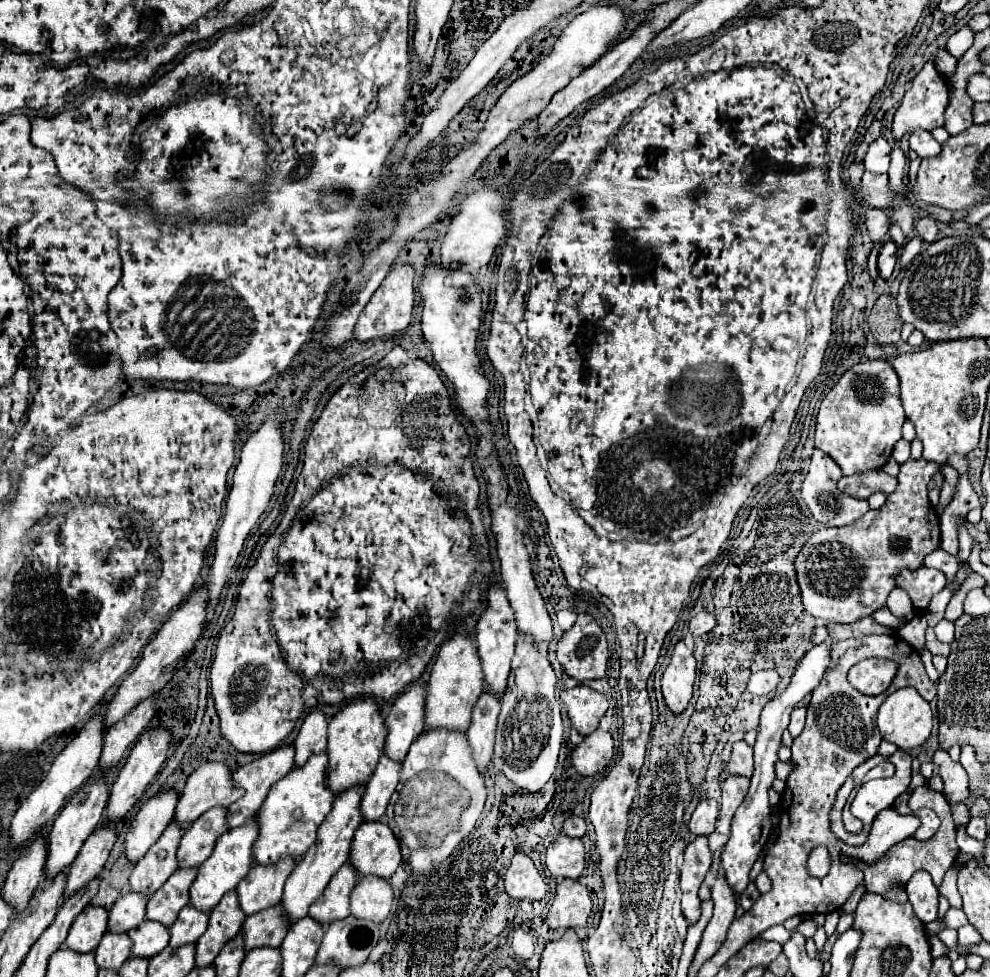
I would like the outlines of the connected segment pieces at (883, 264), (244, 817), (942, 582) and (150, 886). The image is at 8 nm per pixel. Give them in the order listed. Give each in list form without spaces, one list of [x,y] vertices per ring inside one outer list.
[[[886,240],[880,248],[880,254],[878,254],[878,272],[882,278],[890,278],[894,266],[896,266],[896,244],[894,240]]]
[[[292,744],[280,746],[280,748],[272,750],[272,752],[266,752],[260,758],[252,760],[250,764],[240,766],[234,772],[234,782],[236,782],[238,788],[244,788],[244,796],[230,806],[230,810],[228,810],[228,826],[236,828],[236,826],[242,826],[244,822],[248,822],[250,818],[254,818],[258,814],[262,802],[266,800],[268,790],[272,788],[272,784],[276,784],[278,780],[282,780],[292,768],[294,768],[294,746]]]
[[[920,568],[920,570],[902,570],[894,574],[896,586],[904,588],[912,602],[914,608],[924,612],[932,600],[934,594],[938,594],[946,586],[946,576],[940,570],[934,568]]]
[[[170,824],[164,830],[158,842],[150,846],[150,850],[136,862],[130,876],[132,892],[152,896],[168,880],[168,876],[176,872],[176,850],[182,836],[184,832],[178,828],[178,824]]]

